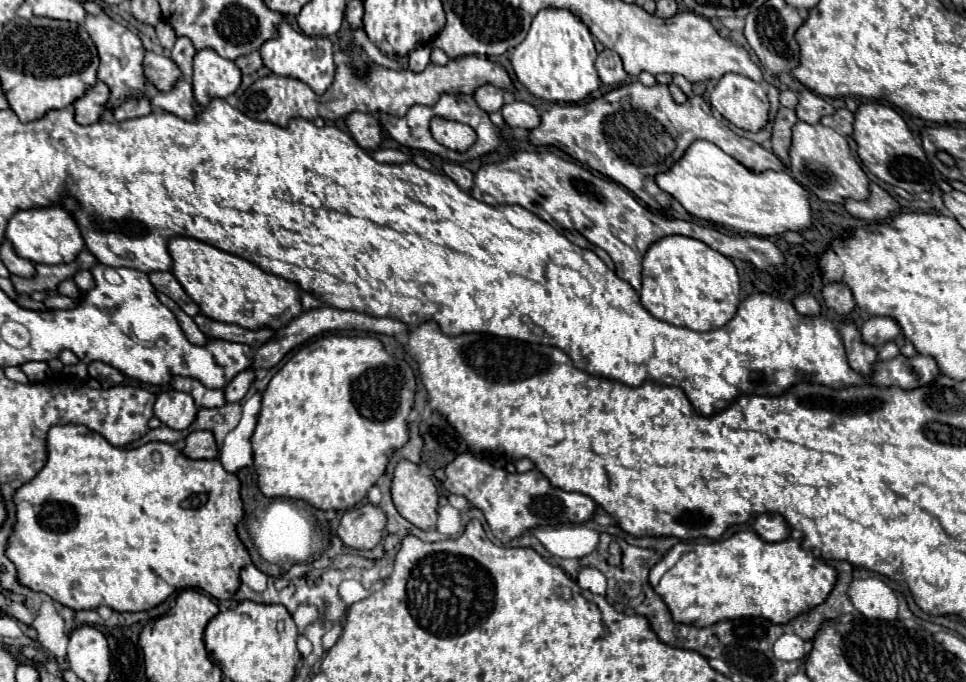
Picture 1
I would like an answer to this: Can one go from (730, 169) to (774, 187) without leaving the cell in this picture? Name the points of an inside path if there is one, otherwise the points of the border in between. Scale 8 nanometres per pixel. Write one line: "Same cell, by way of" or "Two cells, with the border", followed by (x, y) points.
Same cell, by way of (750, 180)

